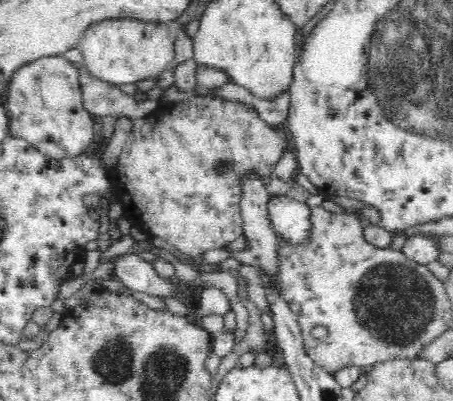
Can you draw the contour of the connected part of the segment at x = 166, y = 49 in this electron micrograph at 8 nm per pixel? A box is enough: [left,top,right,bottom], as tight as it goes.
[76,18,175,86]

